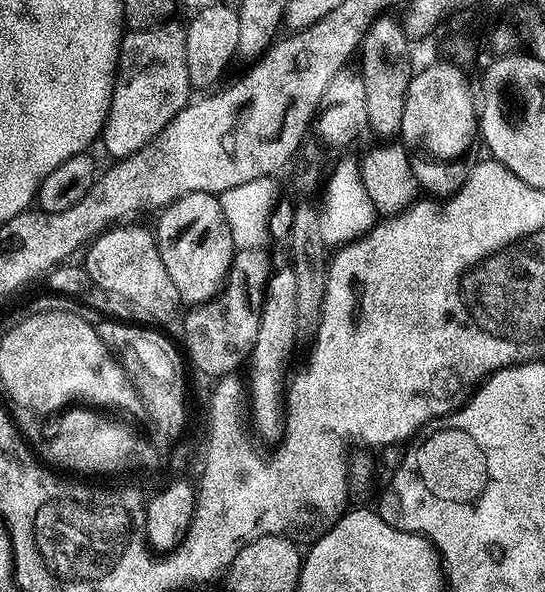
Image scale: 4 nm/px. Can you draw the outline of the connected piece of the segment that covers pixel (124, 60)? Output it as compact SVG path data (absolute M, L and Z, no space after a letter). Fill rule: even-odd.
M169 19L147 30L130 29L122 36L111 107L99 138L110 158L129 157L151 143L191 100L186 26L175 20Z

